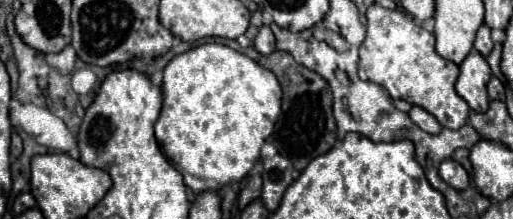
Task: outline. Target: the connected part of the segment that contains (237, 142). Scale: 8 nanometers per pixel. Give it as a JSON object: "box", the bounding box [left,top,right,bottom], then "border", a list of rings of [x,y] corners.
{"box":[155,43,281,193],"border":[[[203,43],[173,57],[163,71],[163,111],[155,123],[155,137],[161,151],[183,175],[193,193],[217,191],[219,187],[243,179],[261,157],[261,145],[273,133],[281,113],[281,87],[277,77],[251,57],[221,45]]]}

